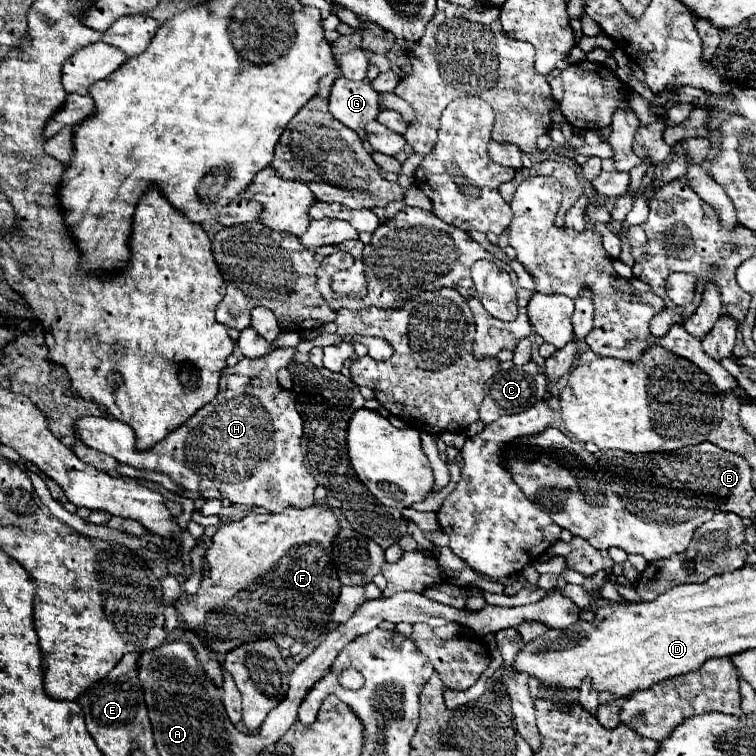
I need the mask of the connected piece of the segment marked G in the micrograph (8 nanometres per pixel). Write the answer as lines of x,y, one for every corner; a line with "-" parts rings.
336,78
330,92
330,112
342,124
352,128
362,140
366,140
364,126
376,120
380,112
380,94
372,88
370,80
348,80

